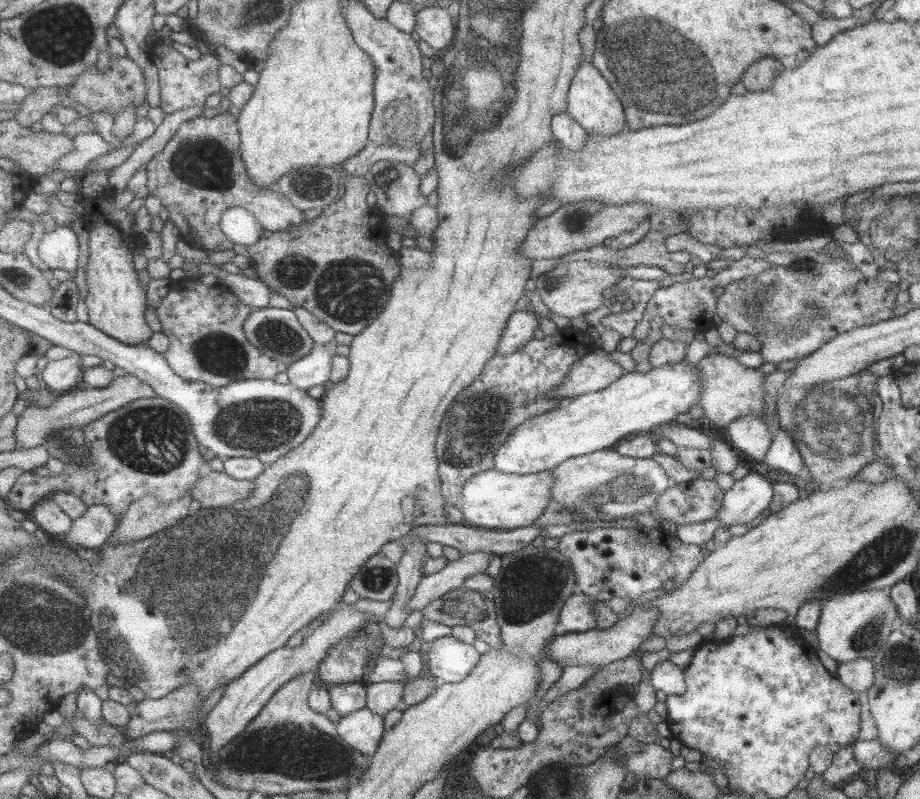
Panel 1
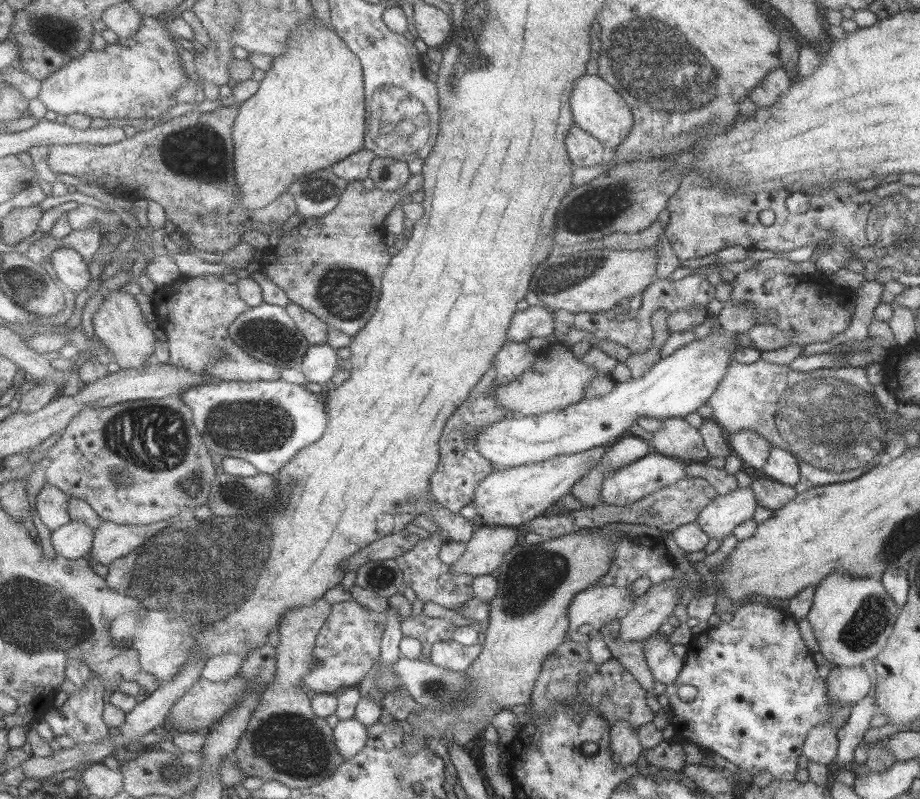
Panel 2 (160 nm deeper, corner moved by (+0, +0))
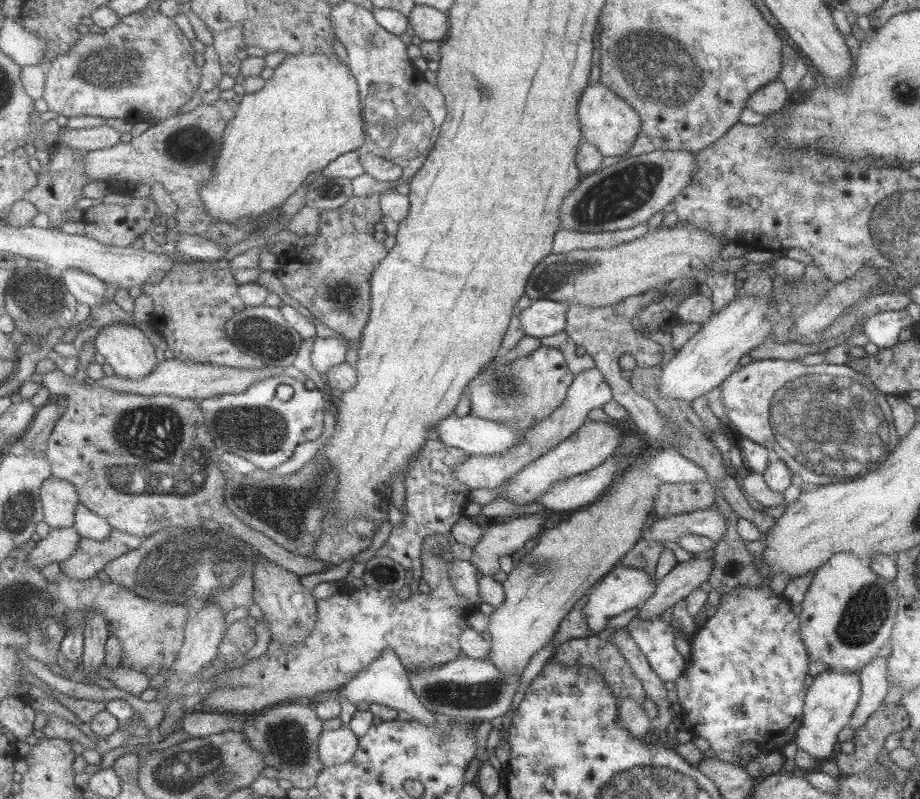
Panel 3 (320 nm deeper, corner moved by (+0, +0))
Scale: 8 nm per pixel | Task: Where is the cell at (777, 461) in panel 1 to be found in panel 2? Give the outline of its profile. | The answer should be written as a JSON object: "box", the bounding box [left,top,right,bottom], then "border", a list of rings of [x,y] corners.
{"box":[760,446,799,486],"border":[[[773,446],[769,451],[765,464],[760,468],[765,477],[793,486],[799,480],[799,460],[790,452],[785,452],[779,446]]]}

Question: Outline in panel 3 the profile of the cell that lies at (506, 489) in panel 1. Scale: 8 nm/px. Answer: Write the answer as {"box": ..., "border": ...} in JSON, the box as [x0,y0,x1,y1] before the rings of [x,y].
{"box":[495,420,622,507],"border":[[[587,420],[571,436],[567,436],[563,442],[559,442],[539,458],[526,464],[519,472],[507,478],[510,480],[509,483],[505,484],[503,481],[497,488],[500,493],[495,500],[503,498],[510,501],[515,507],[535,503],[541,494],[549,492],[549,486],[553,485],[554,482],[587,472],[599,466],[606,458],[611,457],[613,451],[619,446],[619,441],[622,440],[621,429],[621,426],[611,426],[605,422]]]}

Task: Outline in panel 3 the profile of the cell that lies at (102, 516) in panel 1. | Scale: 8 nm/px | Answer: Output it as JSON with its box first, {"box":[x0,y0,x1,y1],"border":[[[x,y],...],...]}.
{"box":[28,528,82,568],"border":[[[50,528],[49,535],[36,543],[34,549],[28,549],[28,565],[34,568],[45,568],[49,564],[62,563],[67,560],[79,548],[82,536],[72,528]]]}

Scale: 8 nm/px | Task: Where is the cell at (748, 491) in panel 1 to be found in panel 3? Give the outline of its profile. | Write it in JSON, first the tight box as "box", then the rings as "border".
{"box":[647,507,724,544],"border":[[[711,507],[669,516],[655,516],[647,529],[647,536],[655,542],[667,540],[676,543],[686,534],[699,534],[710,538],[715,544],[724,533],[724,528],[724,518]]]}

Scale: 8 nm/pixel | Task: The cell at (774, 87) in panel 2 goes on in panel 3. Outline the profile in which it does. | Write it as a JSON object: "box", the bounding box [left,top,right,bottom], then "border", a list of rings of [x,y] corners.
{"box":[745,79,790,116],"border":[[[777,79],[750,94],[745,106],[753,112],[768,116],[784,109],[789,101],[789,96],[790,93],[785,90],[783,83]]]}

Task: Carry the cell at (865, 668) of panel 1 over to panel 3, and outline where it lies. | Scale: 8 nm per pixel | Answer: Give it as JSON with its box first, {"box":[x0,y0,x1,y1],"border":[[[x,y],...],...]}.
{"box":[794,671,860,760],"border":[[[823,671],[816,674],[803,695],[801,725],[794,732],[794,742],[803,752],[816,759],[830,760],[837,752],[837,732],[849,726],[853,709],[860,697],[857,673],[839,674]]]}

